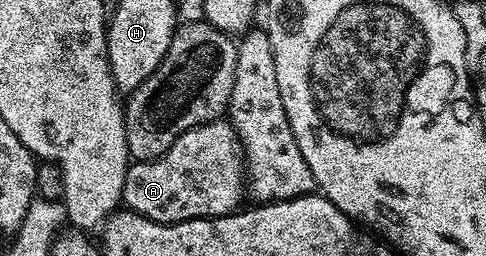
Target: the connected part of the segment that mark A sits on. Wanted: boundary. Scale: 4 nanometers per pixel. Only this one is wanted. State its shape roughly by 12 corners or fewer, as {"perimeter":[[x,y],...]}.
{"perimeter":[[227,119],[133,160],[127,208],[163,225],[225,217],[246,197]]}

